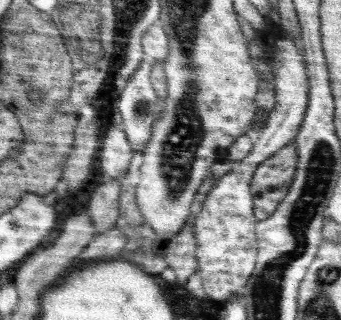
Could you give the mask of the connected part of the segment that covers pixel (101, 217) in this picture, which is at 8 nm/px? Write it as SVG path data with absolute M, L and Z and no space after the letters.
M124 176L98 186L90 198L87 210L94 224L94 230L96 230L94 237L100 232L112 230L112 226L117 224L120 214L119 196L122 178Z

